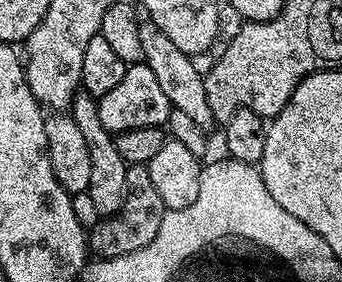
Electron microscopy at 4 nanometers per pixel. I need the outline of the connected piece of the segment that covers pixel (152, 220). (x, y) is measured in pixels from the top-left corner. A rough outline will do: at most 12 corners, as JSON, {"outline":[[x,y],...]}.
{"outline":[[146,165],[127,171],[127,198],[89,233],[96,258],[149,247],[161,195]]}

